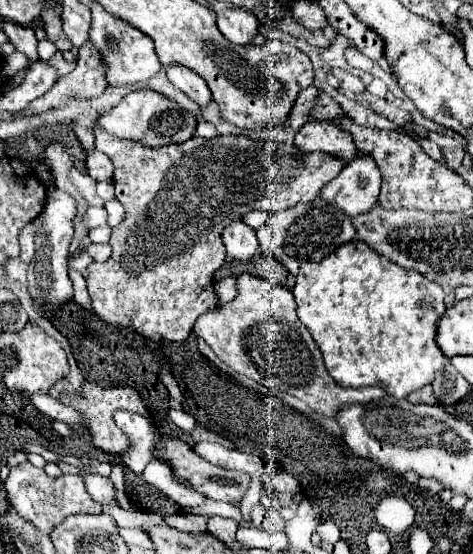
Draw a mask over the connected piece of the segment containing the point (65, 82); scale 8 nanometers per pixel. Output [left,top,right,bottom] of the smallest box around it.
[20,41,104,115]

